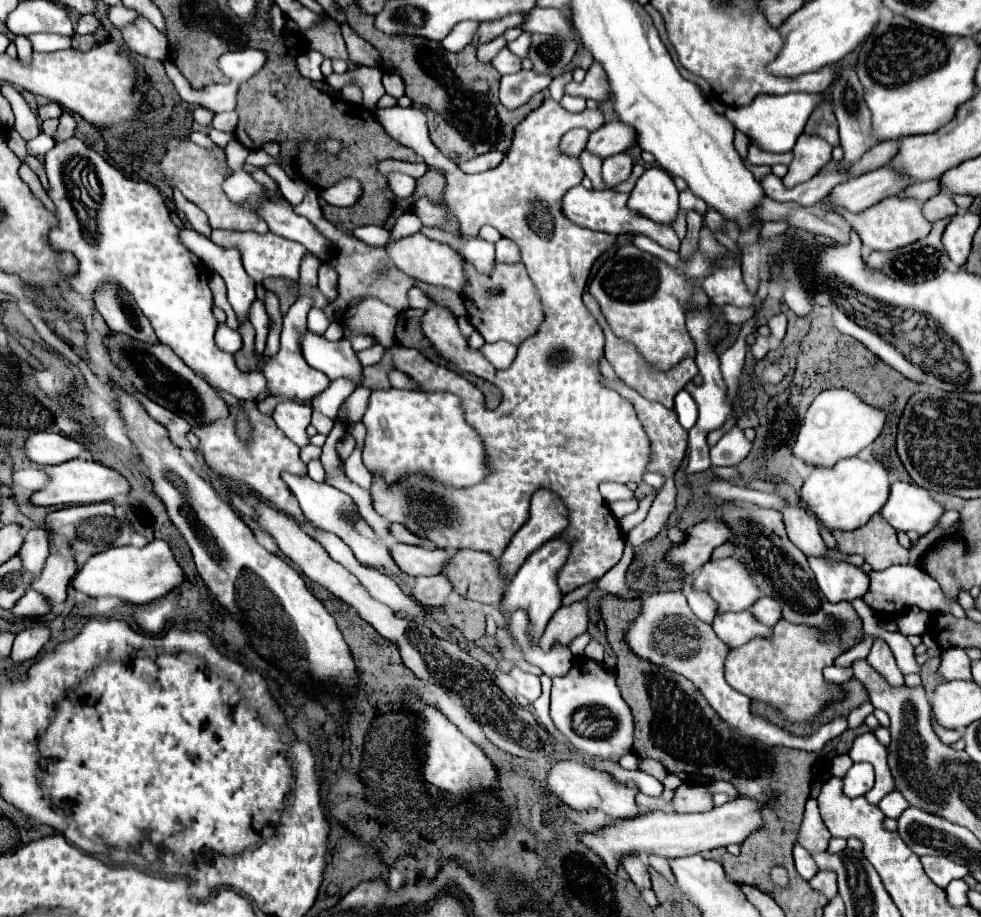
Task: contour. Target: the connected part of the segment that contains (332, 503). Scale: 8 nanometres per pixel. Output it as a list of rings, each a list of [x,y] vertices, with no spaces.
[[[282,472],[282,480],[288,484],[290,492],[296,496],[306,520],[310,520],[318,530],[326,530],[326,532],[332,532],[338,538],[342,538],[352,548],[358,562],[368,564],[372,568],[382,568],[386,572],[392,572],[392,574],[398,574],[400,578],[404,578],[404,574],[392,562],[392,558],[388,554],[388,548],[376,540],[376,534],[372,532],[372,528],[368,528],[362,522],[360,516],[356,518],[356,506],[354,506],[352,498],[348,494],[344,494],[344,492],[340,492],[340,490],[328,486],[328,484],[314,482],[310,476],[296,476],[296,474]]]

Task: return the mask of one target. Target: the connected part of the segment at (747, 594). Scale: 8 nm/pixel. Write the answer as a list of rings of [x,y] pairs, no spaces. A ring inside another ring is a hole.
[[[736,558],[706,562],[694,576],[692,586],[694,590],[708,592],[718,604],[718,612],[725,612],[721,614],[736,614],[746,610],[760,596],[750,572],[744,570]]]

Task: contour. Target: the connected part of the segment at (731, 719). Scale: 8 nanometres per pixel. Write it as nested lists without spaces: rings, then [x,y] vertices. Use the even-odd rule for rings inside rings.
[[[660,592],[654,596],[641,595],[642,614],[636,618],[636,622],[628,628],[626,642],[632,648],[632,652],[652,664],[664,666],[670,672],[682,674],[688,680],[694,682],[694,686],[706,696],[708,704],[720,714],[720,718],[736,732],[740,732],[744,738],[748,738],[754,744],[762,746],[786,746],[786,748],[798,748],[806,752],[822,752],[822,748],[838,738],[846,730],[846,720],[836,718],[830,724],[822,724],[816,734],[810,738],[798,738],[788,734],[786,730],[780,730],[774,724],[768,724],[764,718],[750,714],[750,698],[736,692],[726,680],[724,680],[724,658],[728,654],[728,646],[716,638],[710,624],[704,624],[696,618],[696,614],[690,610],[686,598],[682,592]]]

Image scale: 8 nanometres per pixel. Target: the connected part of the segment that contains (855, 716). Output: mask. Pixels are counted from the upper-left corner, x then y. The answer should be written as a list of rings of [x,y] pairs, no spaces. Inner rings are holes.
[[[862,704],[860,708],[852,710],[850,716],[848,716],[848,728],[858,728],[858,726],[862,726],[862,724],[864,724],[864,718],[866,718],[868,714],[872,714],[872,712],[874,712],[874,708],[872,708],[870,704]]]

